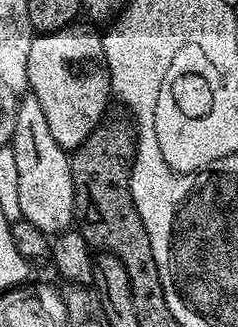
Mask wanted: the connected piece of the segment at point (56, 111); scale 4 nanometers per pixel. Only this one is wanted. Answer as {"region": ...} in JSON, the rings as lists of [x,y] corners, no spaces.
{"region":[[[71,24],[63,30],[39,33],[28,48],[28,88],[44,107],[48,129],[68,152],[78,149],[88,136],[103,125],[106,105],[112,102],[110,71],[106,69],[106,53],[102,34],[90,26]]]}

